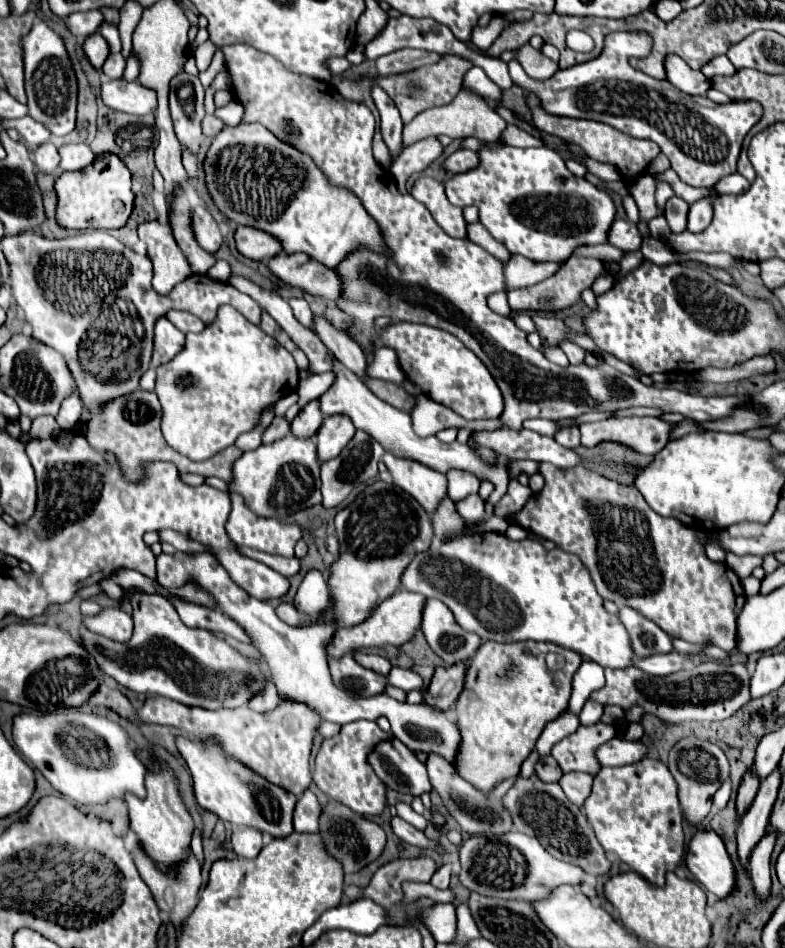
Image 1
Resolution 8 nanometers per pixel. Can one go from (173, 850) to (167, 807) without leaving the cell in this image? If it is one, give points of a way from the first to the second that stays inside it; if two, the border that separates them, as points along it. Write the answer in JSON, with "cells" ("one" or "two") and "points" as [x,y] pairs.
{"cells":"one","points":[[180,829]]}

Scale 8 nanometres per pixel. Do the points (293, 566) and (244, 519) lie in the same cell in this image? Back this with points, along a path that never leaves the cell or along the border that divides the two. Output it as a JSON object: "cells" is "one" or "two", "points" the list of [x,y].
{"cells":"two","points":[[239,547],[248,547],[252,548],[252,550],[271,553],[271,555],[295,557]]}

